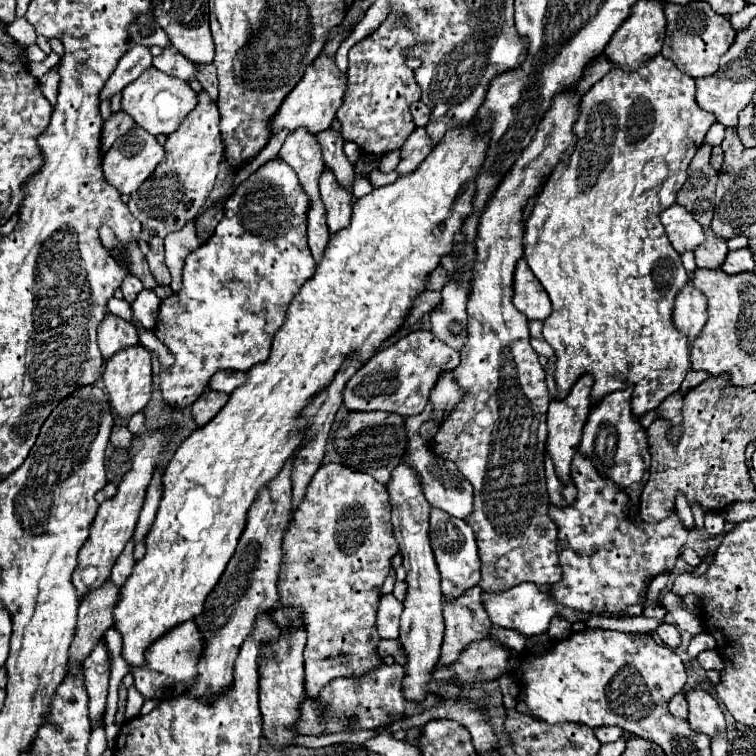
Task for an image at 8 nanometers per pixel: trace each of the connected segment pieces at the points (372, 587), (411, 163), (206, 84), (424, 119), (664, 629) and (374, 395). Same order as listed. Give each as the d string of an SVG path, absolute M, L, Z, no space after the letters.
M322 464L308 484L302 504L294 512L290 530L284 536L284 564L280 572L280 604L298 606L304 612L308 644L306 660L306 694L318 698L320 690L338 676L358 678L382 660L376 656L380 634L376 630L376 610L380 602L380 588L392 568L392 558L400 546L392 534L390 524L390 496L388 488L378 484L370 474L354 472L342 464Z
M416 128L408 140L404 142L404 146L400 148L400 164L396 168L398 174L408 174L412 170L416 170L424 158L432 152L434 142L432 138L426 134L424 128Z
M198 64L196 68L198 68L196 80L212 96L212 100L216 100L218 98L218 82L216 82L216 68L214 68L214 64Z
M414 102L412 108L412 118L414 118L414 124L416 126L426 126L428 124L428 118L430 118L430 108L424 104L424 102Z
M662 624L662 626L658 626L656 634L660 636L660 640L662 640L668 648L678 648L680 642L682 642L678 628L674 628L672 624Z
M412 332L392 346L380 350L368 364L364 364L344 388L344 406L350 412L386 410L400 416L414 416L424 410L430 390L442 372L452 372L460 364L460 352L446 346L432 332Z

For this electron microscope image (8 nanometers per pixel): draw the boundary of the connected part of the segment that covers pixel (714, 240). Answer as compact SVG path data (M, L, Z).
M710 228L704 230L706 234L706 240L704 244L700 244L694 254L696 254L696 266L698 268L710 268L710 270L716 270L722 266L722 262L726 260L726 254L728 254L728 246L726 246L726 240L716 236Z

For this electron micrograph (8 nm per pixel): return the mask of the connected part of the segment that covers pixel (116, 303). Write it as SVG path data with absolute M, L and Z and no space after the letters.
M110 298L108 300L108 310L112 314L120 314L124 320L132 320L132 310L130 310L130 304L126 300L118 300L118 298Z

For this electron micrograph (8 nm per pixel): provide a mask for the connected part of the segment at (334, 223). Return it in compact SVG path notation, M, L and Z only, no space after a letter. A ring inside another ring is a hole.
M326 168L320 176L320 196L328 210L330 234L346 228L352 216L352 192L338 184L334 172Z

